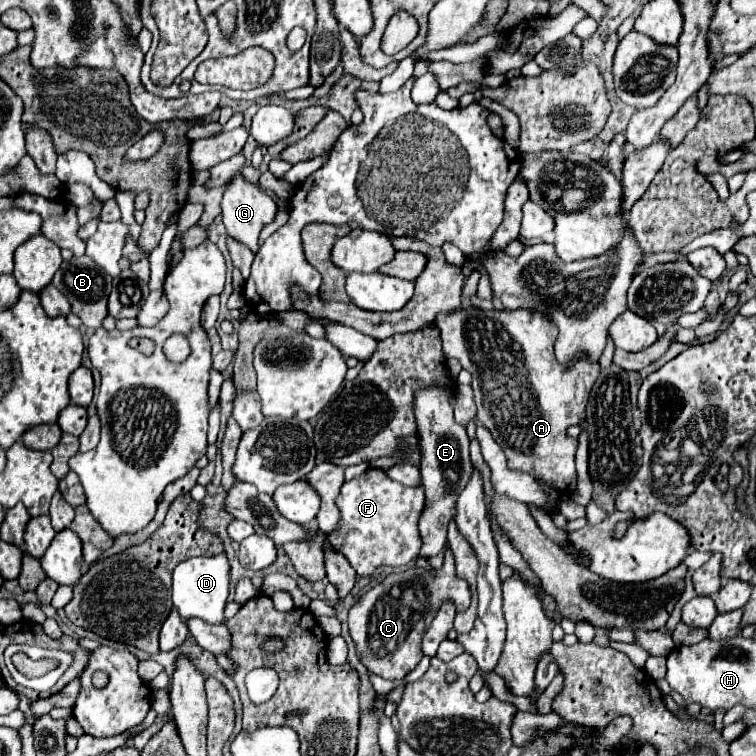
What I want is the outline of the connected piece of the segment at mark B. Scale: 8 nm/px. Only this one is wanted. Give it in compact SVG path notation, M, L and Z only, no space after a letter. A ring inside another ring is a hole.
M88 256L70 258L62 262L58 274L54 276L52 284L70 300L72 312L78 314L84 326L96 330L102 326L102 320L108 316L108 294L110 294L110 282L112 276L106 274L100 266L96 266Z

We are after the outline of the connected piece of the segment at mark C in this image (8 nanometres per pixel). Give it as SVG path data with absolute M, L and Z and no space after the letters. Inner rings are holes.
M446 546L442 568L408 568L404 572L388 574L380 584L370 588L348 614L350 634L356 642L362 664L388 680L404 678L416 668L424 658L422 654L422 636L426 634L430 622L444 602L454 602L456 610L462 612L470 606L472 592L466 580L458 578L454 570L454 554Z

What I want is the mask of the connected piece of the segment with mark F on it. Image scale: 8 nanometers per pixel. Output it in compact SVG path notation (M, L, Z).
M370 468L362 476L346 482L336 498L342 512L340 530L328 538L342 552L358 576L370 576L378 566L404 566L418 556L422 536L418 536L418 518L424 508L424 490L408 488L388 478L384 470Z

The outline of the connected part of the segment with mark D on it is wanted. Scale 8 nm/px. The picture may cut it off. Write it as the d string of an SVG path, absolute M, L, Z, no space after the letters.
M226 554L218 556L200 556L180 562L174 570L174 588L172 588L172 602L180 612L182 620L188 618L202 618L210 624L224 624L224 608L230 594L230 562Z

